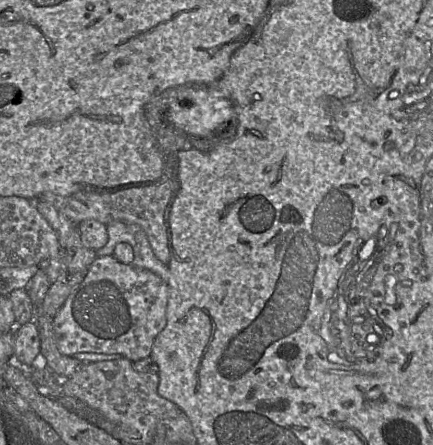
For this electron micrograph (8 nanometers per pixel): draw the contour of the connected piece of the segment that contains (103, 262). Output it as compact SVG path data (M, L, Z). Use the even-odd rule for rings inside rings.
M114 255L99 256L88 268L84 279L76 285L55 317L54 332L58 350L65 356L76 353L120 354L131 362L150 356L157 335L166 325L169 287L150 270L124 264Z

